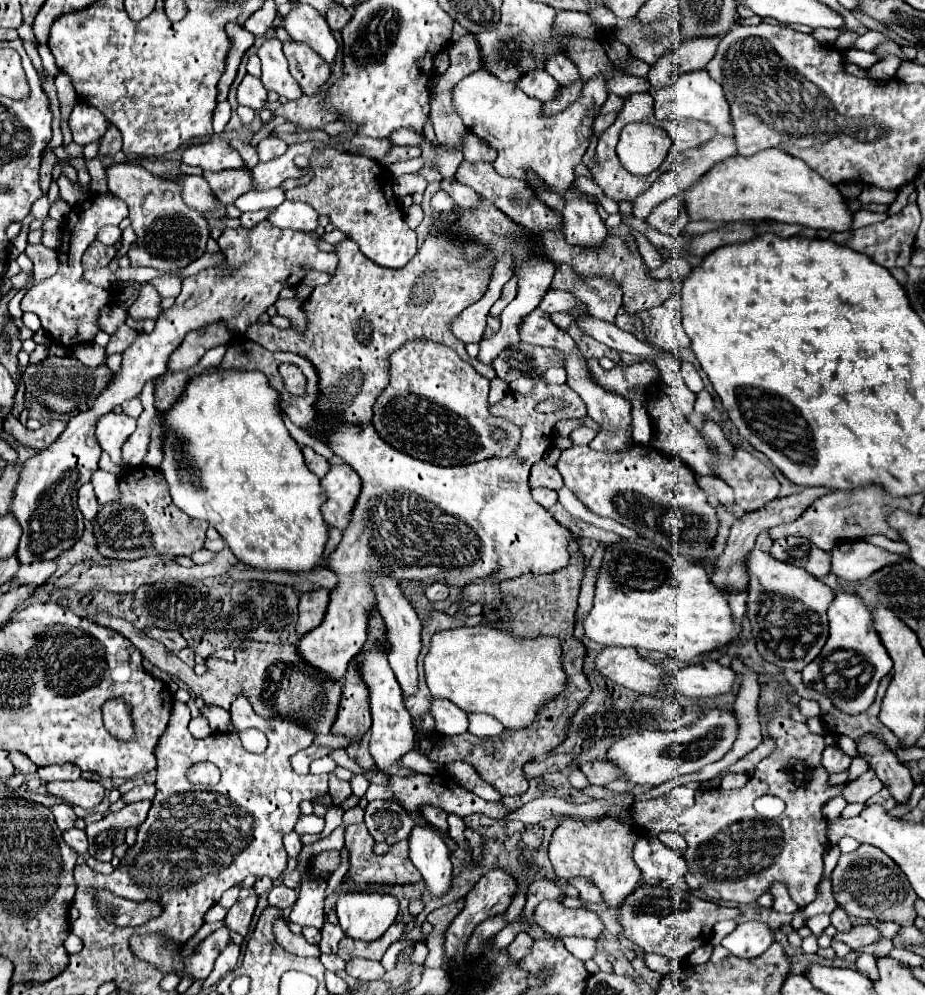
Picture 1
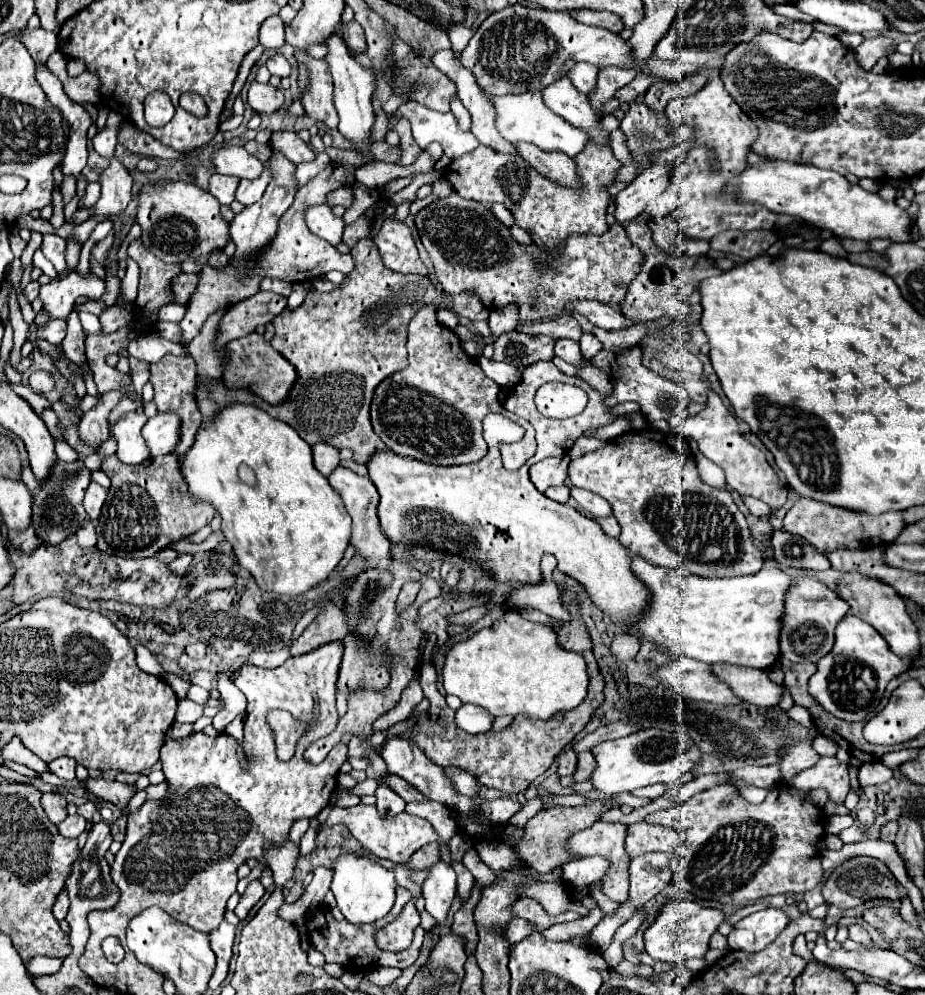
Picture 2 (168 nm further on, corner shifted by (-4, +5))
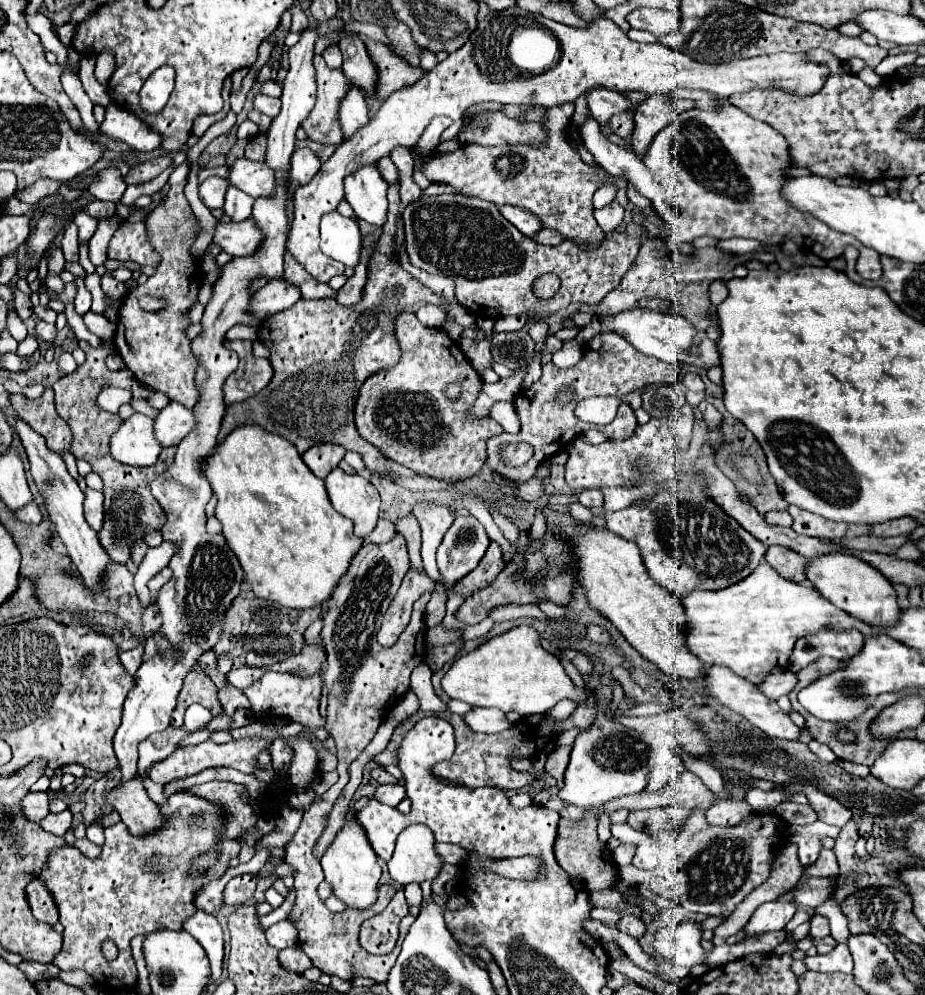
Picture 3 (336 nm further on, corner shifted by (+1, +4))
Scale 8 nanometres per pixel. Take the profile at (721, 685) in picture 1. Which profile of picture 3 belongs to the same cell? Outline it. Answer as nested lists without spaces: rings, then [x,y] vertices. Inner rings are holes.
[[[778,670],[770,674],[758,688],[762,694],[766,694],[772,700],[778,700],[784,694],[790,694],[790,690],[798,684],[798,676],[792,670]]]

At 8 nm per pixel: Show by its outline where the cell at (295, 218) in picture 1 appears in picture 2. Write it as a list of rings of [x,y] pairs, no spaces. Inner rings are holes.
[[[311,205],[309,209],[305,209],[305,223],[311,233],[319,235],[321,239],[329,241],[331,245],[341,243],[343,219],[335,217],[331,213],[329,205]]]

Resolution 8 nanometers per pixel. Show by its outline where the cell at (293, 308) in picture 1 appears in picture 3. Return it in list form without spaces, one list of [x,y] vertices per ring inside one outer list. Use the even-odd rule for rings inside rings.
[[[274,278],[254,294],[254,298],[250,300],[250,306],[256,312],[258,320],[266,320],[268,316],[280,310],[290,308],[298,300],[300,300],[298,286],[286,282],[284,278]]]

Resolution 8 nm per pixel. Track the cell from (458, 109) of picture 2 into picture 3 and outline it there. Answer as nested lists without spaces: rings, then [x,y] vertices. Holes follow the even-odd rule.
[[[518,6],[492,12],[478,22],[472,38],[460,50],[426,72],[424,78],[412,86],[404,86],[404,90],[386,98],[368,126],[362,126],[352,138],[344,140],[322,164],[312,182],[296,190],[288,250],[318,282],[328,282],[332,276],[344,274],[346,266],[320,249],[320,218],[334,212],[344,200],[344,178],[354,174],[356,166],[376,164],[398,146],[416,148],[418,136],[434,116],[448,116],[452,120],[462,118],[466,108],[484,100],[484,86],[500,86],[500,104],[552,108],[562,102],[574,102],[584,90],[596,86],[616,92],[640,90],[646,94],[668,94],[674,88],[698,88],[720,98],[776,86],[788,94],[808,96],[822,90],[826,78],[828,68],[808,60],[806,54],[778,52],[748,60],[732,60],[728,64],[702,64],[658,42],[632,42],[620,26],[604,16],[596,18],[588,28],[572,28],[540,14],[520,10]]]

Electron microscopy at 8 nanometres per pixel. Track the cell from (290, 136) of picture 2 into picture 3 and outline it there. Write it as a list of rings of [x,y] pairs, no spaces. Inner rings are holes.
[[[308,148],[296,150],[290,160],[290,178],[298,186],[304,186],[310,182],[310,178],[314,178],[318,174],[320,166],[322,166],[322,162],[312,150],[308,150]]]

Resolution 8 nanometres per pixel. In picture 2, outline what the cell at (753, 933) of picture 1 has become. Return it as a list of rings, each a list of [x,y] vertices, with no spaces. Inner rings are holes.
[[[763,909],[751,913],[739,923],[735,923],[733,931],[727,937],[729,947],[747,953],[759,953],[777,939],[777,935],[787,927],[787,923],[787,915],[781,909]]]

